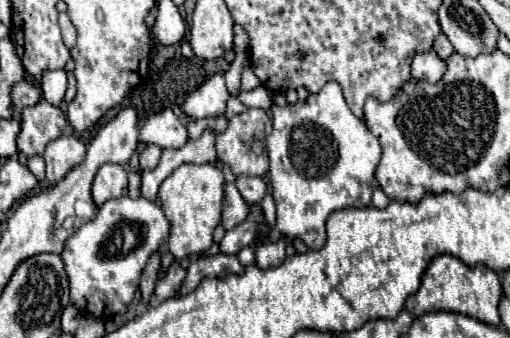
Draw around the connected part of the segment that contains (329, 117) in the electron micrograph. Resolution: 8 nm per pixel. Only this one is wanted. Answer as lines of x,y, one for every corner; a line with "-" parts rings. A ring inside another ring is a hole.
330,81
322,87
318,95
310,95
306,101
298,101
286,107
272,107
274,129
266,139
268,159
270,159
270,183
276,201
276,229
294,239
302,239
310,249
320,249
326,239
326,219
340,209
348,207
368,207
372,197
372,177
376,171
376,149
380,149
378,139
368,131
368,127
352,115
348,109
342,89
338,83

